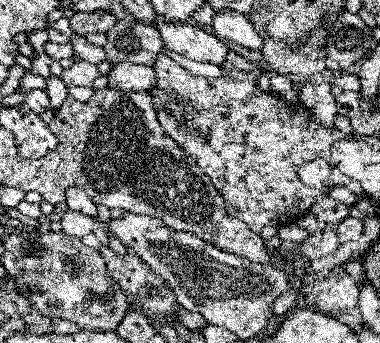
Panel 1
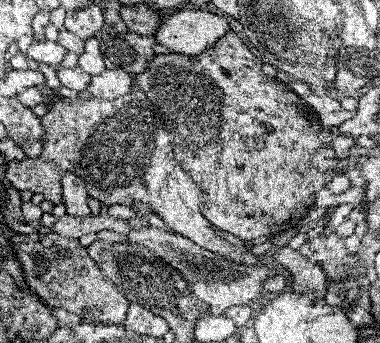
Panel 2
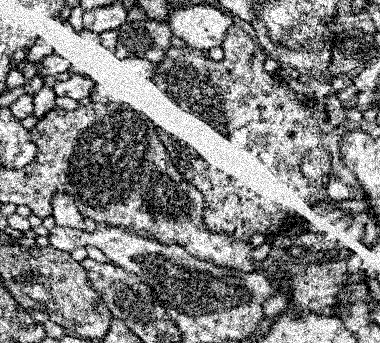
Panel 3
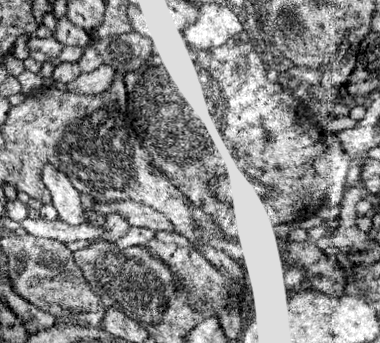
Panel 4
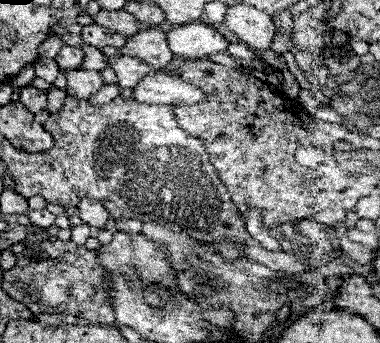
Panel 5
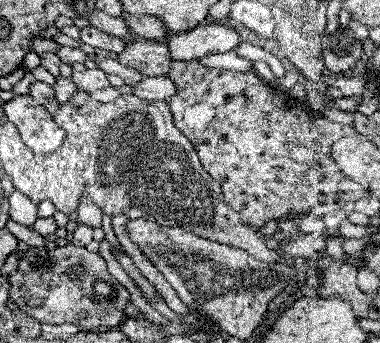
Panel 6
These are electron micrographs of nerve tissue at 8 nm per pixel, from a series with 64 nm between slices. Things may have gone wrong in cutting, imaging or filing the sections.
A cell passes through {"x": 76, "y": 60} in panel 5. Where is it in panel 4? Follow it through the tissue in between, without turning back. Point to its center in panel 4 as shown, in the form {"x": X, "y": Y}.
{"x": 50, "y": 46}

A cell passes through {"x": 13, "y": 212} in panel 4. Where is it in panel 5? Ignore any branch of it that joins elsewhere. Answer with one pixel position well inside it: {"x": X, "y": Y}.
{"x": 39, "y": 217}

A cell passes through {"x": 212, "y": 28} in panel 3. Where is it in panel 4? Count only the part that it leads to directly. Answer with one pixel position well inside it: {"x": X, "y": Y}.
{"x": 218, "y": 24}

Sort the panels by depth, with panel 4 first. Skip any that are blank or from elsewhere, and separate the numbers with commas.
4, 2, 3, 1, 6, 5

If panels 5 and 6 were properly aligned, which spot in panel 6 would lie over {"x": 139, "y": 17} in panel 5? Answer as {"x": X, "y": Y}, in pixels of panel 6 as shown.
{"x": 138, "y": 30}

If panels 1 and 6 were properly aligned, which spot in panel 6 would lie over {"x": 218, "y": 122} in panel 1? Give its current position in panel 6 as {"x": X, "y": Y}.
{"x": 214, "y": 115}

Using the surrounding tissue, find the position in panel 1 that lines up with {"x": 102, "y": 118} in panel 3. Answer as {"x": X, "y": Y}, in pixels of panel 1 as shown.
{"x": 106, "y": 108}

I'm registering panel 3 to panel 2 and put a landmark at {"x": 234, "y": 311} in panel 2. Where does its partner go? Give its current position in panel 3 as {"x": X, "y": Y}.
{"x": 225, "y": 338}

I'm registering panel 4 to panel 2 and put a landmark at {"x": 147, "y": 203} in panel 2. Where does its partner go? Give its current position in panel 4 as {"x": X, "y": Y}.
{"x": 152, "y": 211}

